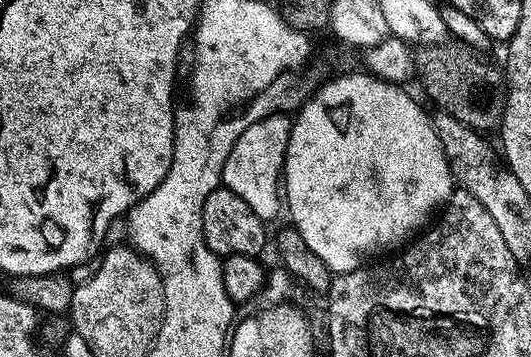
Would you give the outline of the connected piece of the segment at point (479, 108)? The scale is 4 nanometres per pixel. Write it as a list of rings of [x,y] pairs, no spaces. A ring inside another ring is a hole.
[[[442,42],[440,44],[429,44],[420,47],[414,53],[415,76],[417,84],[427,91],[427,96],[436,105],[436,109],[449,113],[461,123],[468,124],[476,130],[483,128],[498,129],[503,118],[503,105],[505,103],[505,76],[502,71],[490,68],[483,60],[478,60],[476,53],[462,42]]]

